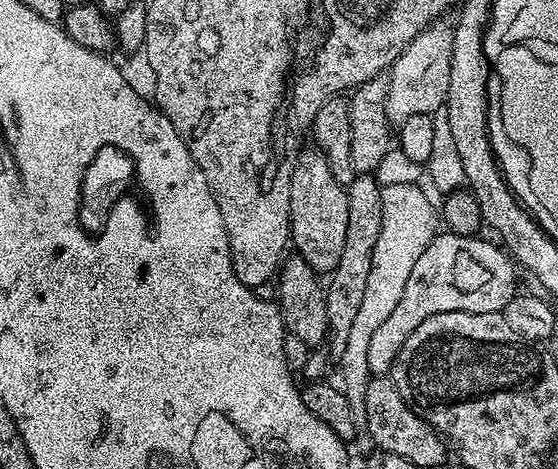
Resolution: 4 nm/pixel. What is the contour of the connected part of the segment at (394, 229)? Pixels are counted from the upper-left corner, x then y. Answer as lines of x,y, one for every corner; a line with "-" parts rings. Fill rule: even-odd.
409,183
407,185
389,185
382,188
381,195
381,233
378,234
377,245
374,246
372,269
369,281
366,282
365,297
362,298
361,309
350,326
349,343
345,353
328,374
327,382
333,389
340,390
349,402
353,412
353,425
356,436
363,438
363,448
371,449
372,442
368,436
368,418
365,410
365,393
371,378
369,369
369,341
373,341
373,333
385,321
401,301
401,293
405,293
405,283
409,281
409,273
413,273
413,265
417,265
417,257
425,253
427,246
435,240
437,234
437,207
422,191
422,186

